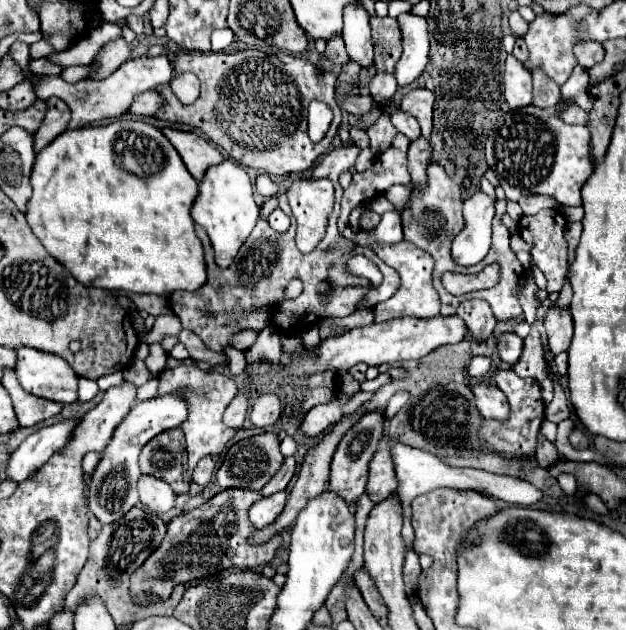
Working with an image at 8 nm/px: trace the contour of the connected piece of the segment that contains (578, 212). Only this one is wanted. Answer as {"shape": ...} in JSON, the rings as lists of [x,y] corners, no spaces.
{"shape":[[[561,206],[559,211],[563,216],[565,216],[566,220],[570,223],[581,221],[584,217],[584,209],[582,206],[578,207],[569,207],[569,206]]]}

